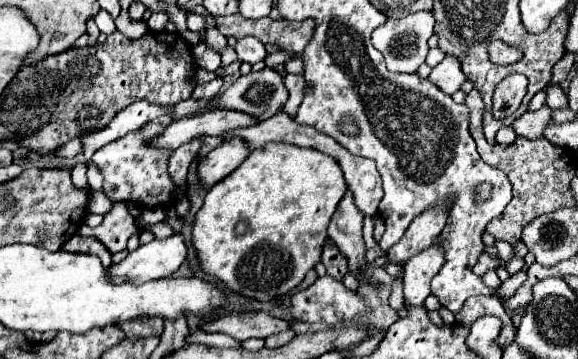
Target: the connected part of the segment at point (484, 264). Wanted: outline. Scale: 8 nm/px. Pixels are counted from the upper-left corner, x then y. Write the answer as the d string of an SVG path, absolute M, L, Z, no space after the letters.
M480 255L478 263L474 265L474 273L476 273L478 277L482 277L488 269L494 269L494 267L498 267L498 261L496 261L496 259L492 259L492 257L488 257L488 255Z

